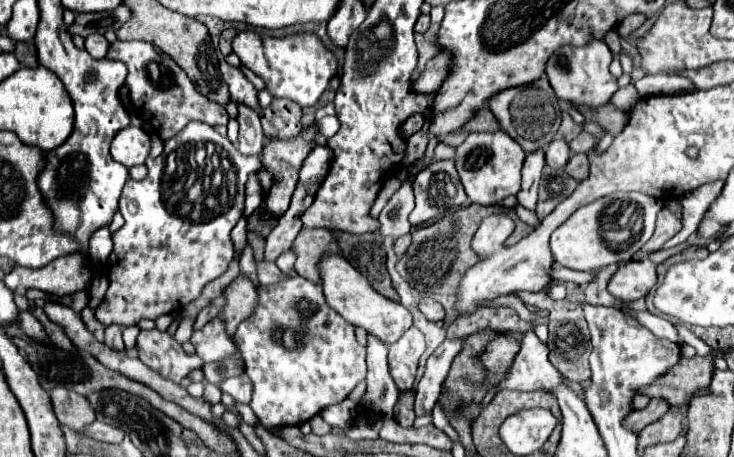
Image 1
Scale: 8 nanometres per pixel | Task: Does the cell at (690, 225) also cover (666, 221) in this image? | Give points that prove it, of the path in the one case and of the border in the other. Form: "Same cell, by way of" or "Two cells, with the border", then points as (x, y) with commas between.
Two cells, with the border (662, 249), (663, 244), (666, 244), (671, 238), (673, 238), (673, 236), (675, 236), (675, 234), (678, 234), (681, 231), (681, 218)

